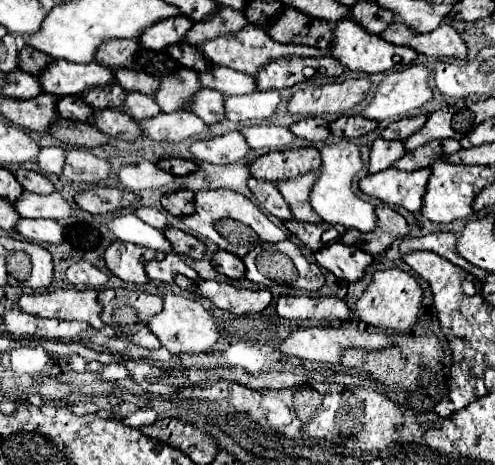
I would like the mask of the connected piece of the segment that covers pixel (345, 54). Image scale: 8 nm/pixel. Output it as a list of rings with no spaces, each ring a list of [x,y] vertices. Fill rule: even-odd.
[[[344,17],[340,21],[336,21],[334,25],[334,39],[330,45],[330,55],[334,59],[338,59],[344,67],[352,69],[352,71],[364,71],[364,73],[380,73],[380,71],[388,71],[394,67],[394,55],[398,55],[402,59],[402,63],[412,63],[418,53],[414,49],[408,47],[396,47],[388,41],[384,41],[378,35],[370,35],[366,29],[362,29],[360,25],[356,25],[356,21],[352,21],[350,17]]]

